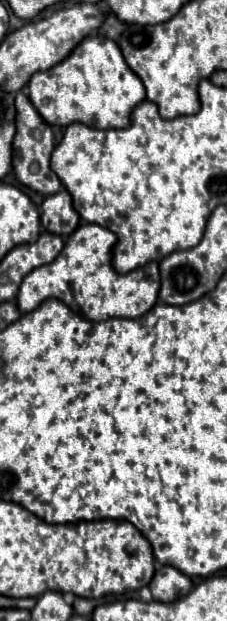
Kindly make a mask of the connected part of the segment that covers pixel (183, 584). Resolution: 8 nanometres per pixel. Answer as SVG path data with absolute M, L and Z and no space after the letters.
M162 567L150 581L150 591L156 601L174 601L184 597L192 589L192 581L188 575L180 573L176 567Z

